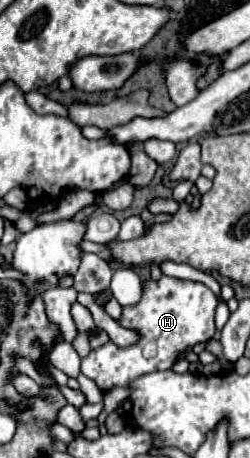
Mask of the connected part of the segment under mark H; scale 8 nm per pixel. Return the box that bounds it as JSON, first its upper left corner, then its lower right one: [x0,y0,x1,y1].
[81,274,217,392]

